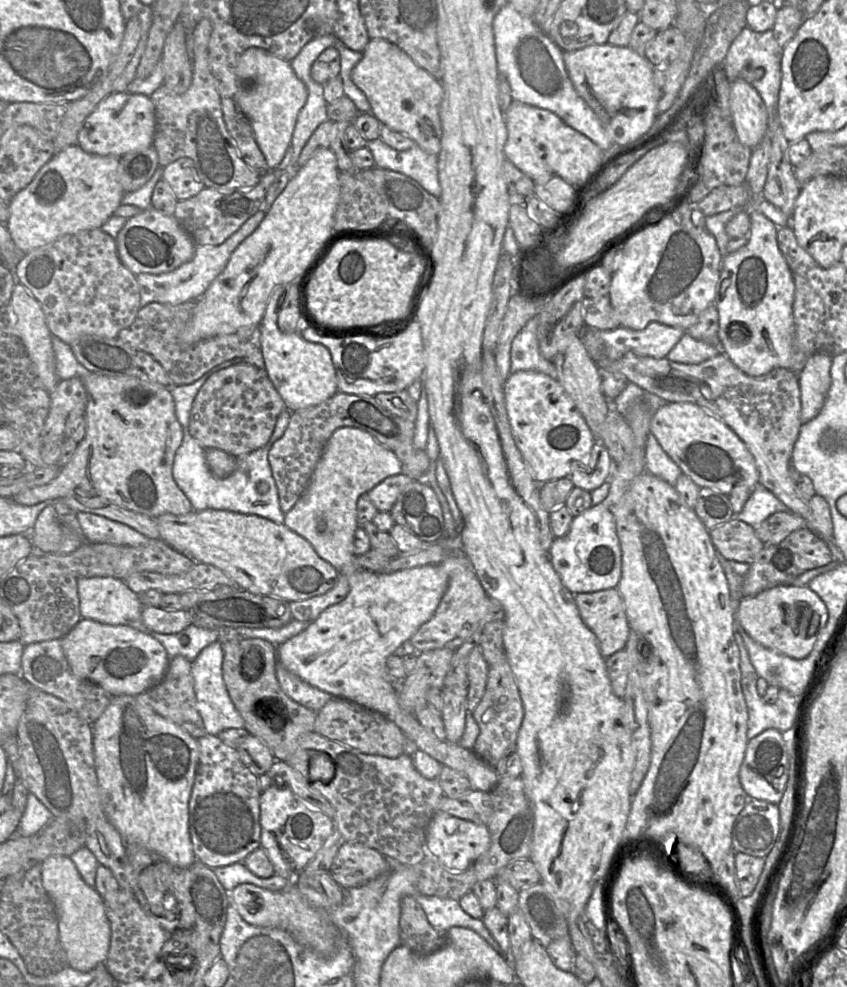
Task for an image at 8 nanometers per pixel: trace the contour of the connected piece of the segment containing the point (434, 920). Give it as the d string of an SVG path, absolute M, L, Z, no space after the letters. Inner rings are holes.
M414 894L411 897L415 896L415 901L421 906L429 923L437 931L446 933L452 927L464 927L473 930L507 961L506 955L486 929L482 919L469 916L461 908L459 900L441 898L436 895L425 896L423 894Z

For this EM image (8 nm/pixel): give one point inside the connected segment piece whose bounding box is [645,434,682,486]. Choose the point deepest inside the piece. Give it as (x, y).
(657, 462)

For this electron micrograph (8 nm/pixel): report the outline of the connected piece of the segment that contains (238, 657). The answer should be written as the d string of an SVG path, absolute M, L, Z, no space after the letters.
M249 638L246 640L229 640L221 643L223 650L222 676L236 710L244 720L246 731L261 739L271 750L275 760L285 762L295 751L299 738L314 731L316 712L292 700L281 688L276 675L277 652L276 646L267 640Z

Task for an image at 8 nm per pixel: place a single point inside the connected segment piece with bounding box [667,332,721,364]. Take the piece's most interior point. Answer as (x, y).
(688, 350)

